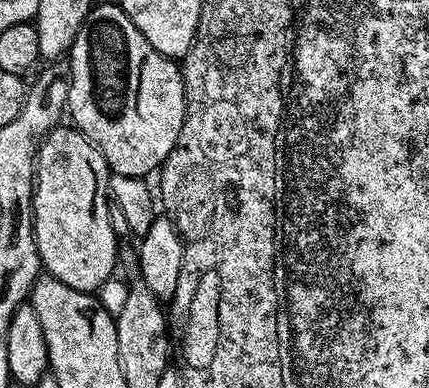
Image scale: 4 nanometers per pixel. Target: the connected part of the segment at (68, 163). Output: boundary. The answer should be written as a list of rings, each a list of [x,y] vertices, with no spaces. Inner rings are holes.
[[[68,124],[57,125],[55,130],[50,131],[36,154],[36,191],[32,197],[32,215],[40,264],[47,277],[62,280],[62,284],[78,292],[92,294],[99,291],[100,286],[106,284],[118,270],[118,237],[107,216],[107,204],[110,201],[109,177],[108,165],[98,148]]]

